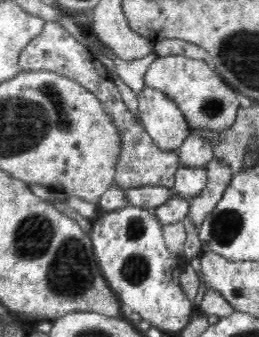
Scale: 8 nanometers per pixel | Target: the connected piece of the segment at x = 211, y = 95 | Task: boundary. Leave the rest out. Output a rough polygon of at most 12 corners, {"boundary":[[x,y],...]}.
{"boundary":[[156,55],[144,87],[192,130],[234,125],[238,92],[204,60]]}

